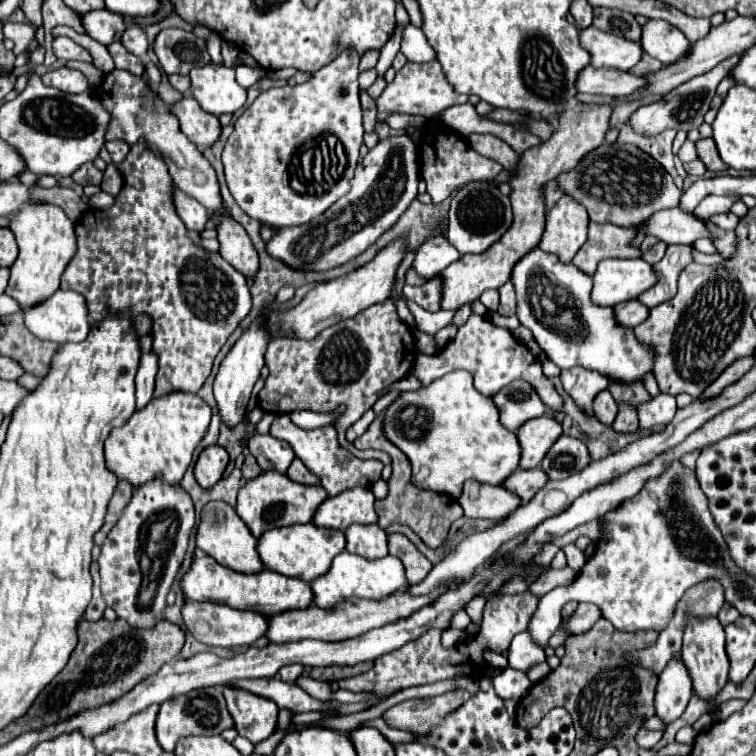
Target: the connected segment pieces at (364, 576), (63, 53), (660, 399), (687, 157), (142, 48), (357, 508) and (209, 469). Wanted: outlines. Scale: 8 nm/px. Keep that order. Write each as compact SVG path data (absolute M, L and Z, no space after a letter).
M341 552L333 560L331 570L323 578L317 578L315 582L311 582L311 588L315 592L315 604L323 608L333 608L351 596L359 596L367 600L381 600L381 598L395 594L403 586L407 586L407 576L405 576L405 566L399 558L385 556L377 560L367 560L363 556L349 554L349 552Z
M57 36L53 40L53 52L59 60L87 60L91 62L91 56L85 48L81 48L79 44L75 44L73 40L69 40L67 36Z
M659 392L651 400L637 406L639 426L641 428L651 428L655 424L669 424L671 418L675 416L675 410L677 410L675 396Z
M685 142L677 154L681 158L681 162L691 162L691 160L697 160L697 150L695 150L695 144L693 142Z
M127 26L127 30L121 34L121 44L127 48L127 52L145 58L147 52L147 36L139 26Z
M351 488L327 498L319 506L313 524L333 530L347 530L351 524L373 524L377 522L373 504L375 496L369 488Z
M209 446L199 454L199 460L195 464L195 478L201 488L211 488L215 482L221 480L225 468L229 462L229 454L221 446Z

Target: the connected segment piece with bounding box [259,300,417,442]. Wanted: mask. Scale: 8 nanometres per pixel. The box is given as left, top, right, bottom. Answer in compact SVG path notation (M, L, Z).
M391 300L323 330L313 340L273 338L265 354L269 376L259 392L259 408L273 414L291 414L299 408L329 412L345 404L347 412L335 422L339 442L343 442L345 430L375 404L379 390L409 374L415 356L413 332L399 320Z

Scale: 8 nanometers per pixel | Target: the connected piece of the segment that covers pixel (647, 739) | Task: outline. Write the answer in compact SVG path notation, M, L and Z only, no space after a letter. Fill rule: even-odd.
M641 728L641 730L637 732L637 736L635 736L635 742L637 742L637 746L641 746L641 748L653 748L653 746L659 742L661 736L663 736L661 730L659 730L659 732L653 732L653 730Z

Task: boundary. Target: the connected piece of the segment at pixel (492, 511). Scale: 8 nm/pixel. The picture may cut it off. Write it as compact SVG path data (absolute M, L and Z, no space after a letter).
M475 480L465 482L463 494L457 502L467 518L485 518L495 522L507 518L521 506L521 498L505 486L491 486Z

